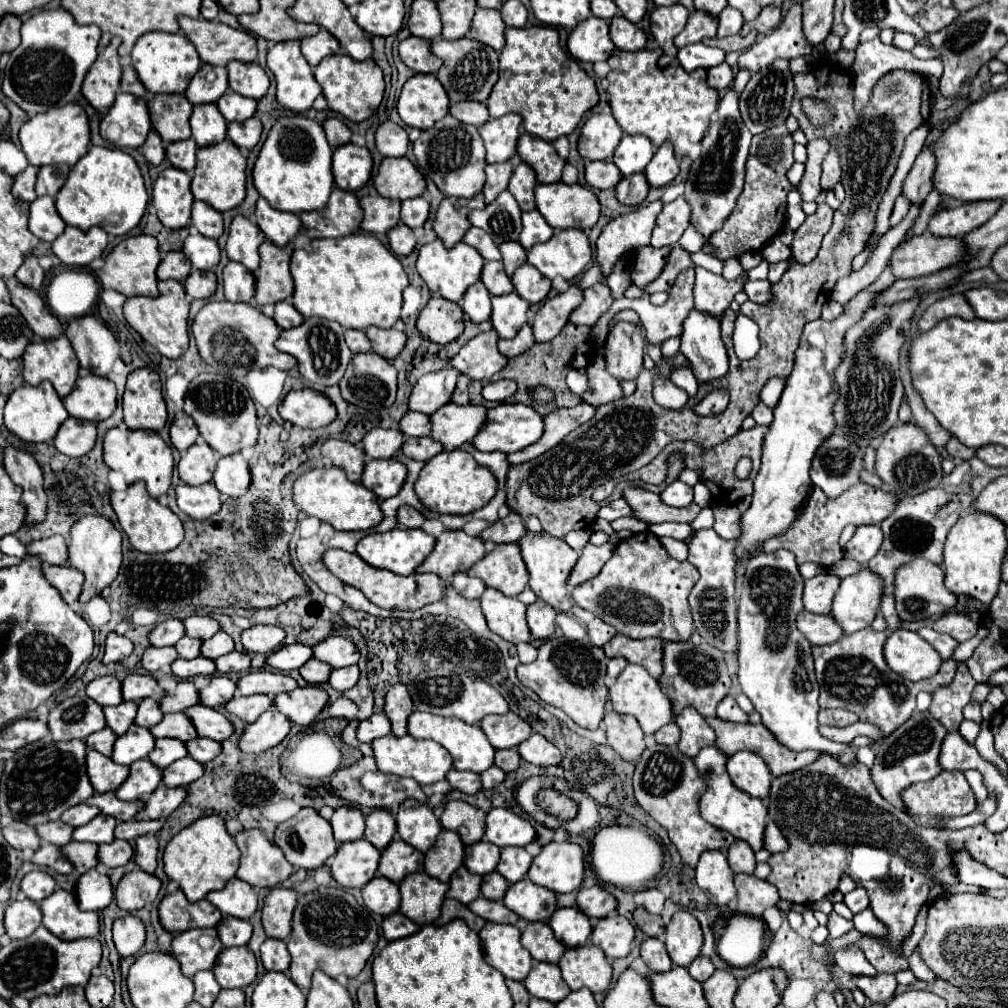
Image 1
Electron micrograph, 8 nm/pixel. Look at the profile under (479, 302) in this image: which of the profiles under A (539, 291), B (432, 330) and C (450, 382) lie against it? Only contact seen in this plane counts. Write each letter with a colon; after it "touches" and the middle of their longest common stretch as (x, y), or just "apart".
A: apart
B: touches (461, 309)
C: apart

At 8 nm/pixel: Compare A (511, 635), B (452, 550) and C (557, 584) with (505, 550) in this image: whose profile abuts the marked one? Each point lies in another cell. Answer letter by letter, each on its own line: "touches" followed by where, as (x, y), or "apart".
A: touches (502, 592)
B: touches (476, 561)
C: touches (524, 563)

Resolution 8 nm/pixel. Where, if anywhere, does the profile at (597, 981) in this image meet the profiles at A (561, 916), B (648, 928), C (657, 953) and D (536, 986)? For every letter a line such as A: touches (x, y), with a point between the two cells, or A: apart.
A: touches (577, 946)
B: apart
C: apart
D: touches (562, 977)

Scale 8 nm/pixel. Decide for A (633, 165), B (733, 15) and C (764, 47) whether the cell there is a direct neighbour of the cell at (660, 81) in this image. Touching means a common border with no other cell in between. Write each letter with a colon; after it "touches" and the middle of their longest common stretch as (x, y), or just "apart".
A: touches (642, 134)
B: apart
C: apart

